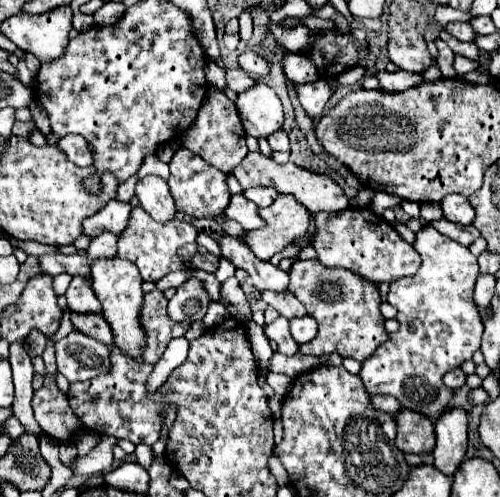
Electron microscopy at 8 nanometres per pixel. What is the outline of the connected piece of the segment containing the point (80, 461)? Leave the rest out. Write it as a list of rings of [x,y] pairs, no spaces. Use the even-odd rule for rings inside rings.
[[[103,435],[101,441],[97,443],[95,449],[89,451],[89,455],[85,457],[77,457],[77,461],[73,463],[73,473],[75,475],[85,475],[85,477],[91,477],[91,475],[97,475],[101,471],[107,471],[111,469],[111,463],[113,463],[113,447],[117,445],[117,439],[113,439],[111,435]]]

